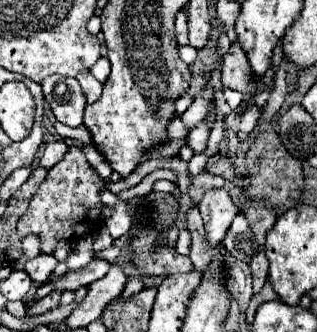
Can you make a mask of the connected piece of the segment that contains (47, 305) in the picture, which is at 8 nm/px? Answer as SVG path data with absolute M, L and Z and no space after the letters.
M53 290L49 296L37 300L35 306L31 306L31 308L27 310L27 314L31 314L31 316L33 316L33 314L43 314L43 312L59 306L59 298L61 298L61 290Z

